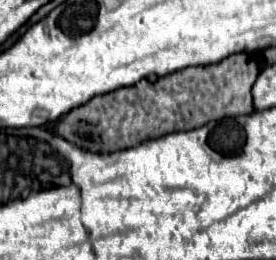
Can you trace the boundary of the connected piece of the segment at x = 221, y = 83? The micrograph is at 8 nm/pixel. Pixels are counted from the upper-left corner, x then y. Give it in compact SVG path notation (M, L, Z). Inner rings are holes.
M234 53L224 57L218 63L210 65L198 65L198 67L186 67L174 73L168 73L166 77L158 77L154 83L140 79L134 87L120 87L106 95L96 95L88 103L74 107L54 123L46 123L44 129L54 129L56 135L70 141L72 145L86 149L90 153L114 153L124 151L130 147L136 147L148 139L158 139L162 135L174 133L174 131L190 131L200 125L206 125L212 119L220 117L234 117L234 115L250 115L254 111L252 103L252 85L260 73L258 61L252 53Z

